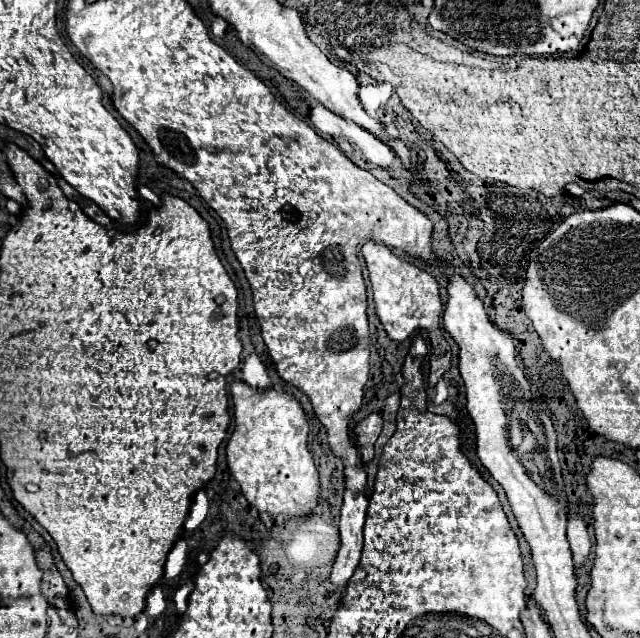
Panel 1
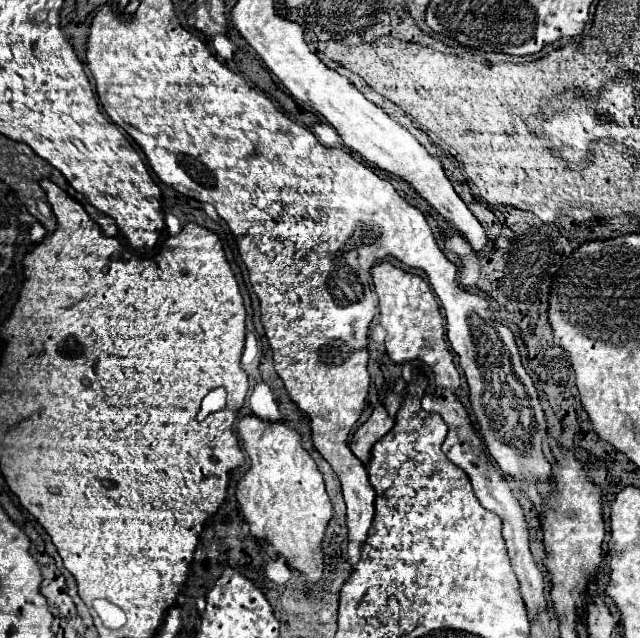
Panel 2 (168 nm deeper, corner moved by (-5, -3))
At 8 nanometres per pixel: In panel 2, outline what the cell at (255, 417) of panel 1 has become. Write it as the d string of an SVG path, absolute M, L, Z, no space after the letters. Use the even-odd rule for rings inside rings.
M247 413L239 419L237 431L243 443L243 451L249 457L249 469L237 481L237 503L245 515L245 521L251 525L251 535L255 539L263 539L275 547L279 555L287 559L291 567L301 571L309 583L309 587L321 579L323 571L323 533L333 515L331 501L327 497L323 477L313 461L313 457L303 449L303 439L297 429L293 429L287 421L265 421L253 413Z

